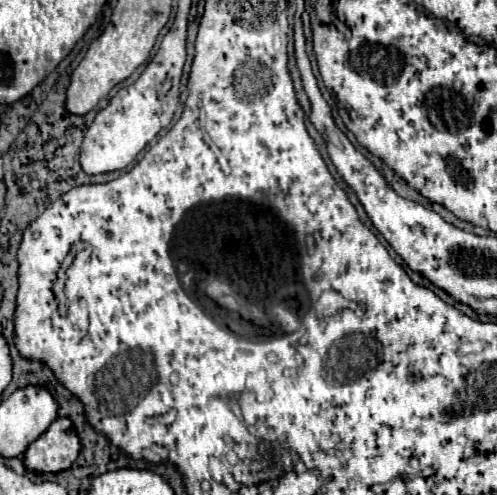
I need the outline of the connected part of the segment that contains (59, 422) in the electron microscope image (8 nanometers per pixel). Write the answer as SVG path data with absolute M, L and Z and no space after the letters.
M58 417L28 449L24 463L32 471L58 473L70 469L82 451L80 437L68 417Z

